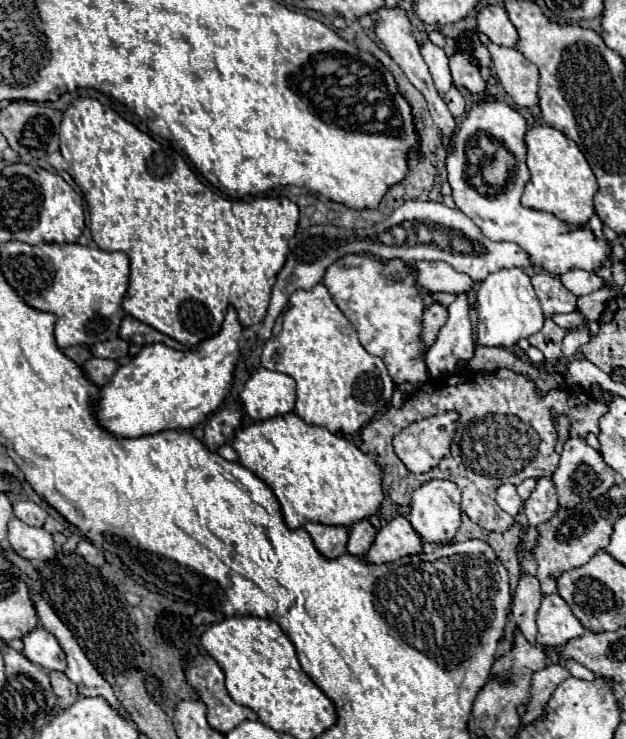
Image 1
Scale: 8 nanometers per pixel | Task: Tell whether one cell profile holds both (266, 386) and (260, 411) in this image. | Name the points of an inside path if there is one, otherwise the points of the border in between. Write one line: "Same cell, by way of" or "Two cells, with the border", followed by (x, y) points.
Same cell, by way of (268, 406)

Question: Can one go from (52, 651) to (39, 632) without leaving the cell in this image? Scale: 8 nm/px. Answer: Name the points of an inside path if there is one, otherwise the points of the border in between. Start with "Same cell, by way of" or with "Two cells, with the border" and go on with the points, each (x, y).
Same cell, by way of (42, 643)

